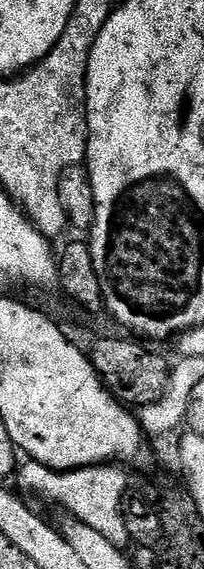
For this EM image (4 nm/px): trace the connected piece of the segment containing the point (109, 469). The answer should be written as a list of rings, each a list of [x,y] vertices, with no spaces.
[[[25,461],[19,467],[22,487],[20,490],[22,492],[34,491],[35,494],[42,495],[43,498],[50,499],[53,503],[58,503],[68,514],[91,525],[91,529],[109,536],[110,541],[116,547],[125,549],[130,546],[131,540],[125,524],[123,500],[131,479],[128,479],[120,470],[122,468],[117,465],[96,465],[79,467],[74,471],[53,471],[42,463]]]

